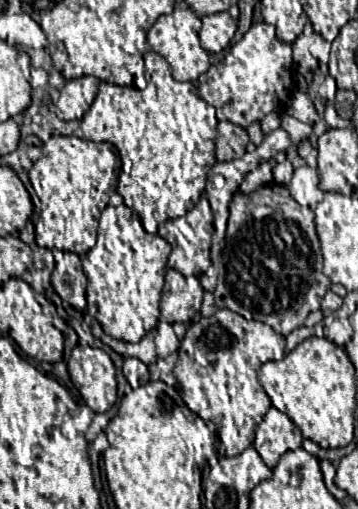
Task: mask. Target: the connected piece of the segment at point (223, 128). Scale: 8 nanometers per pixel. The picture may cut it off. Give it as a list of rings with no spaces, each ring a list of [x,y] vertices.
[[[219,121],[217,125],[217,161],[231,161],[243,157],[249,135],[243,127],[229,121]]]

